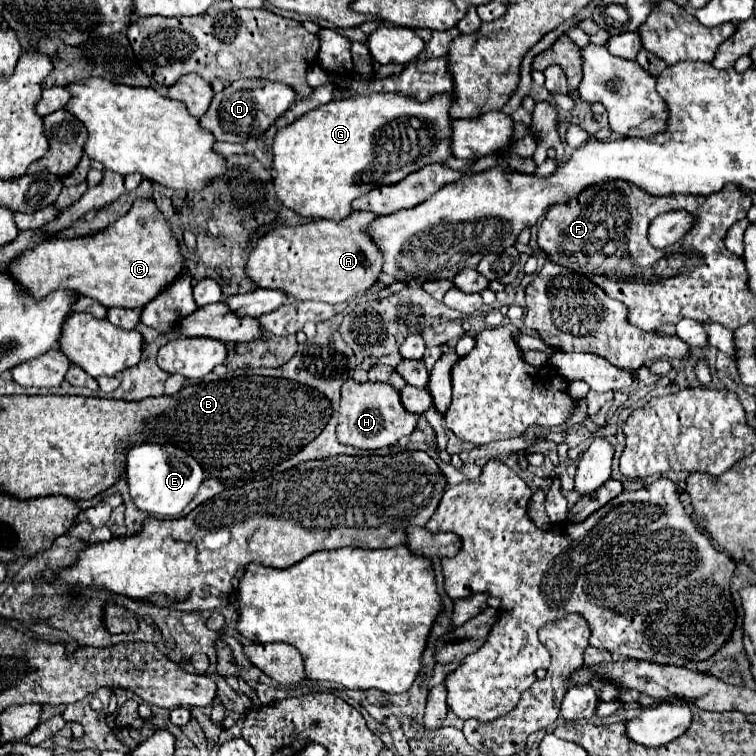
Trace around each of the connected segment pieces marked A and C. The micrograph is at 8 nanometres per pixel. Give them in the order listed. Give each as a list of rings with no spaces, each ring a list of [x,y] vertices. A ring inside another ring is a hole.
[[[354,211],[342,221],[318,219],[298,227],[278,227],[258,239],[246,263],[246,275],[258,289],[284,291],[296,301],[322,301],[328,305],[344,303],[368,291],[382,269],[376,245],[364,235],[364,227],[376,215]]]
[[[138,199],[124,217],[104,231],[78,239],[50,239],[38,243],[12,259],[4,269],[8,269],[8,275],[20,289],[36,301],[42,301],[52,291],[70,289],[96,299],[104,307],[140,309],[160,293],[162,285],[176,279],[184,269],[184,257],[154,201]]]

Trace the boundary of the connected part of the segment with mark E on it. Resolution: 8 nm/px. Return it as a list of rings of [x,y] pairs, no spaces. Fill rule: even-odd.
[[[142,443],[132,447],[126,457],[126,475],[128,475],[130,495],[136,507],[168,519],[182,515],[184,507],[196,497],[204,481],[204,471],[194,457],[190,457],[180,447],[160,445],[160,443]]]

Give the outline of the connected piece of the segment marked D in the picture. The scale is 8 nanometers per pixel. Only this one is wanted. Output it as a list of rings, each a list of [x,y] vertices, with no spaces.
[[[238,79],[232,85],[224,87],[222,93],[212,97],[208,111],[200,119],[200,127],[210,131],[216,141],[244,143],[248,139],[260,137],[268,125],[284,113],[294,101],[294,89],[280,81],[260,81],[260,79]]]

